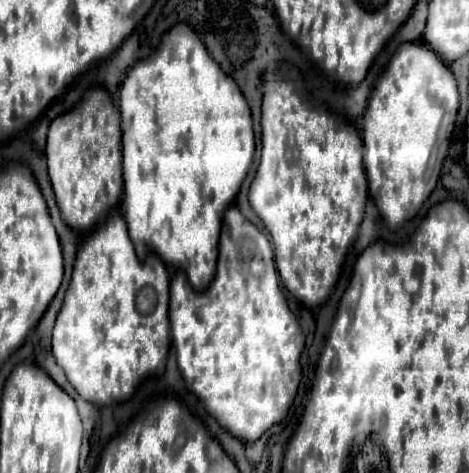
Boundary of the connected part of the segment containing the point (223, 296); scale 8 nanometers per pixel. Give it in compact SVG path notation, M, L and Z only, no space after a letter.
M230 205L222 217L218 269L212 283L204 291L194 291L182 269L174 273L170 281L170 325L178 367L188 389L198 395L210 415L216 417L226 431L252 443L260 439L266 429L286 417L300 383L304 335L278 285L274 249L268 237L256 225L246 221L236 205Z

